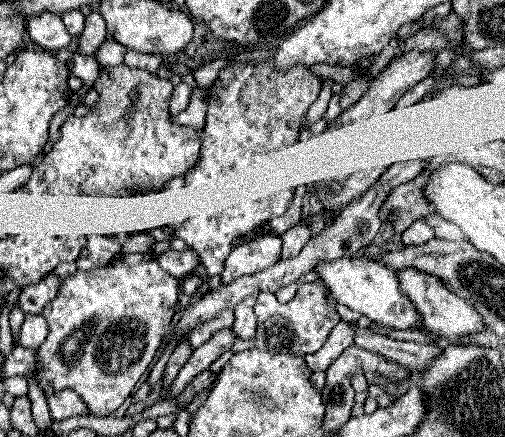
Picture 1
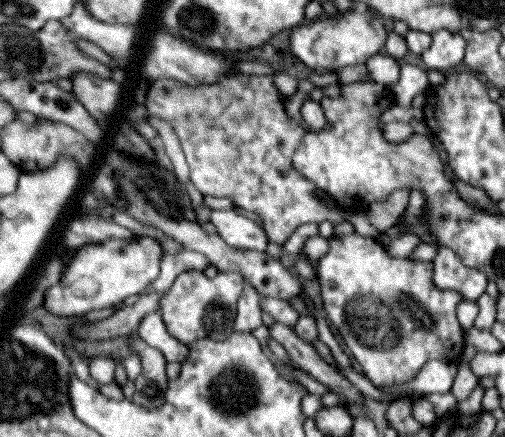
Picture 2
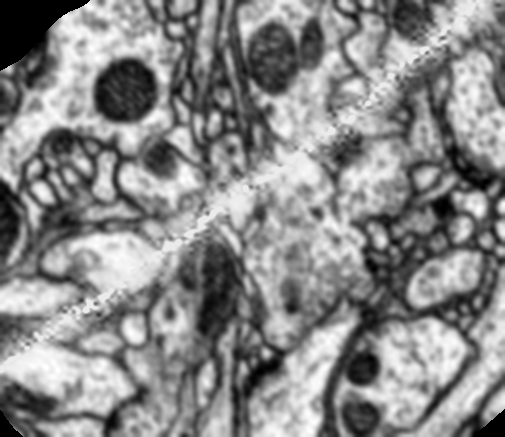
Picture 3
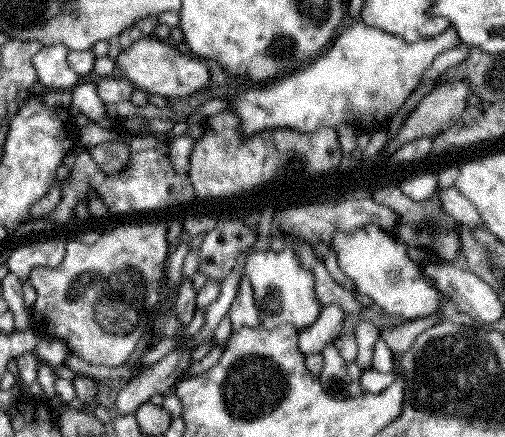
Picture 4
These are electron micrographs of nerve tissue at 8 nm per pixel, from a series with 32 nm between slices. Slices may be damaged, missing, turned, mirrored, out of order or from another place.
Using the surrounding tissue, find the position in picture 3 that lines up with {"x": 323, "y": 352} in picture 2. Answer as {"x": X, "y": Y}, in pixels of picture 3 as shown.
{"x": 218, "y": 62}

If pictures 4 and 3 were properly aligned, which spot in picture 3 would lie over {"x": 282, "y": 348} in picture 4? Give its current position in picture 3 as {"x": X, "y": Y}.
{"x": 125, "y": 136}

